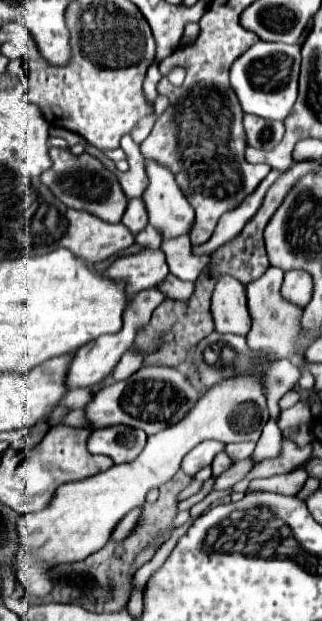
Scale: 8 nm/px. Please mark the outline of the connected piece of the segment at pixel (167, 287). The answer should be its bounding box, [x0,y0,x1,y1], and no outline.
[158,273,194,301]

